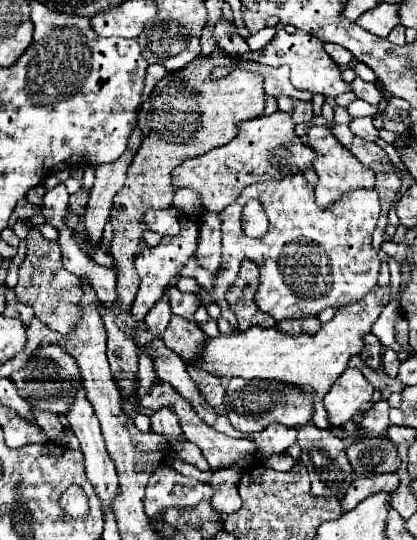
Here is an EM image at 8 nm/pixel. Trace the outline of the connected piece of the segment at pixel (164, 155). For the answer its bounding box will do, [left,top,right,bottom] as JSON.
[104,47,266,396]

